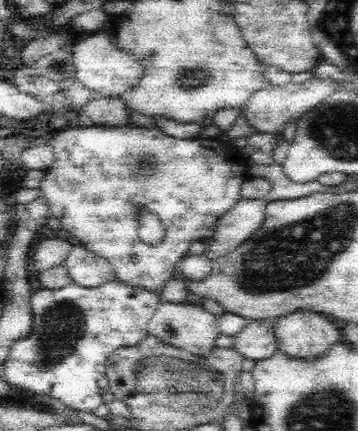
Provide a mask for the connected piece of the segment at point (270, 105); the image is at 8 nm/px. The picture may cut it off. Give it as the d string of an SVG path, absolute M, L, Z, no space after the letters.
M312 77L303 83L290 82L283 87L268 83L246 101L242 108L243 116L250 126L254 126L261 133L272 133L279 136L288 120L294 119L297 122L303 114L320 106L335 91L335 87L336 84L330 79L316 77Z

